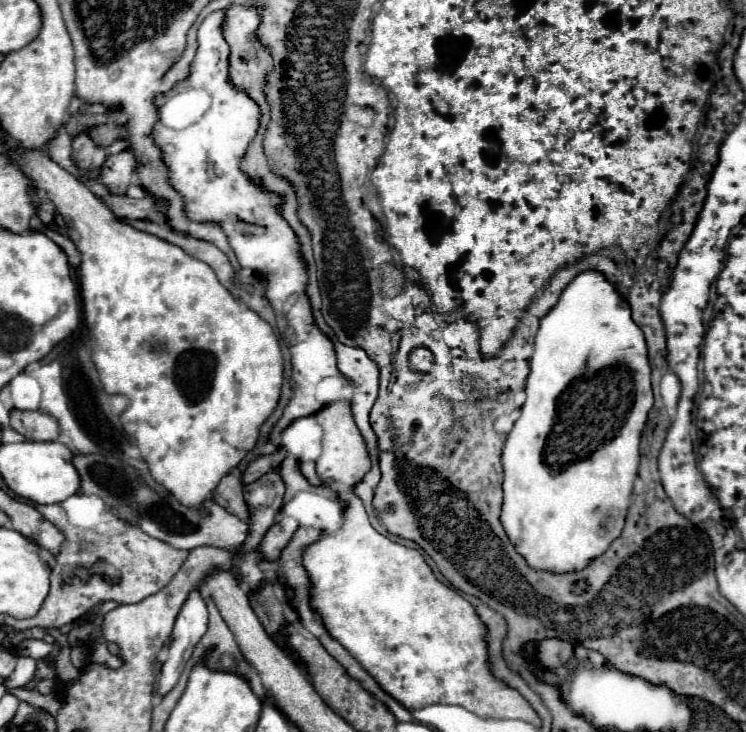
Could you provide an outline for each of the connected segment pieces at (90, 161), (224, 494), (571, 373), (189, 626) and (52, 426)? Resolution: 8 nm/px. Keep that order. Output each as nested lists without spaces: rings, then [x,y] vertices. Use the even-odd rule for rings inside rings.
[[[81,133],[73,139],[73,157],[79,161],[81,171],[97,175],[97,169],[105,161],[105,147],[95,143],[89,133]]]
[[[235,469],[233,473],[229,473],[217,487],[215,491],[215,499],[217,503],[221,503],[221,507],[225,507],[225,511],[229,511],[231,515],[237,515],[241,521],[249,521],[249,509],[245,507],[245,497],[243,497],[243,483],[241,483],[241,471]]]
[[[591,267],[577,275],[561,293],[559,303],[541,319],[541,327],[535,339],[535,353],[531,359],[531,373],[527,377],[527,399],[523,403],[521,417],[515,421],[503,449],[503,513],[501,523],[515,545],[515,549],[527,559],[527,563],[533,569],[545,569],[553,573],[567,573],[567,571],[579,571],[589,561],[599,557],[611,543],[617,539],[623,531],[629,499],[633,493],[633,483],[637,477],[639,467],[639,443],[641,433],[647,423],[649,411],[653,407],[653,389],[651,389],[651,367],[649,367],[649,353],[645,347],[645,335],[641,335],[641,327],[633,323],[633,311],[625,295],[621,293],[619,285],[613,283],[605,271]]]
[[[193,589],[177,615],[169,651],[167,651],[167,661],[163,663],[161,675],[157,679],[157,695],[161,697],[167,695],[177,683],[185,663],[193,653],[193,647],[207,631],[207,621],[209,621],[207,615],[209,611],[207,611],[205,595],[201,593],[201,589]]]
[[[11,411],[11,427],[29,441],[55,441],[59,423],[45,411]]]

